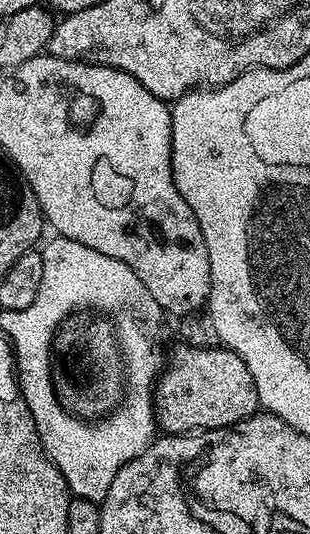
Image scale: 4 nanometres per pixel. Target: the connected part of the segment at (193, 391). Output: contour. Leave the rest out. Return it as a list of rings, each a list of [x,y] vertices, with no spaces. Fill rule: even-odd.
[[[177,344],[177,349],[170,353],[154,389],[154,409],[158,414],[158,425],[165,434],[179,435],[194,433],[206,429],[225,429],[227,425],[237,425],[246,417],[260,409],[258,391],[246,363],[238,359],[234,351],[223,347],[203,349],[197,345]]]

